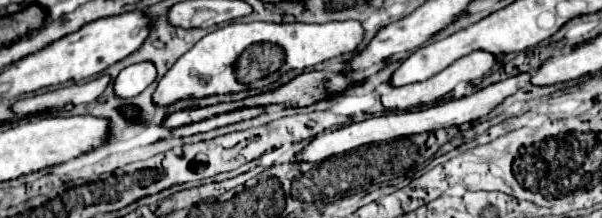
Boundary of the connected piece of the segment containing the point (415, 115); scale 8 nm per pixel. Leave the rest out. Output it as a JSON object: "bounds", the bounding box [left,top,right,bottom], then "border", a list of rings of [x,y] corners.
{"bounds":[292,74,530,164],"border":[[[520,74],[516,78],[508,78],[504,82],[492,84],[488,88],[482,88],[470,96],[464,96],[460,100],[448,100],[448,102],[438,102],[432,106],[424,106],[418,110],[410,110],[410,112],[392,112],[392,114],[384,114],[384,116],[374,116],[362,122],[352,122],[348,126],[338,126],[332,130],[326,130],[322,134],[318,134],[316,138],[312,138],[304,150],[292,158],[292,162],[300,164],[300,162],[322,162],[330,156],[360,148],[364,144],[372,144],[372,142],[382,142],[382,140],[392,140],[398,136],[410,136],[410,134],[420,134],[420,132],[432,132],[436,128],[450,128],[450,126],[462,126],[468,122],[474,122],[482,116],[486,116],[494,106],[498,106],[506,96],[514,94],[518,88],[516,84],[520,80],[530,80],[530,74]]]}

